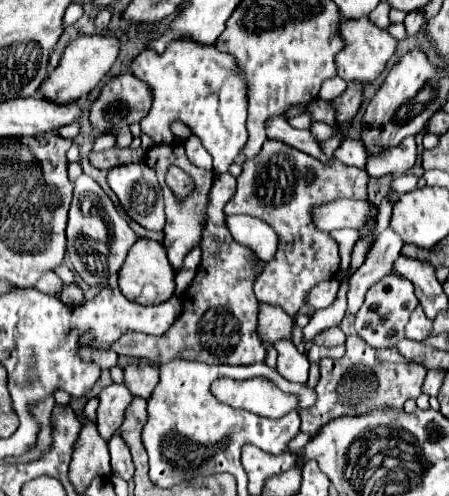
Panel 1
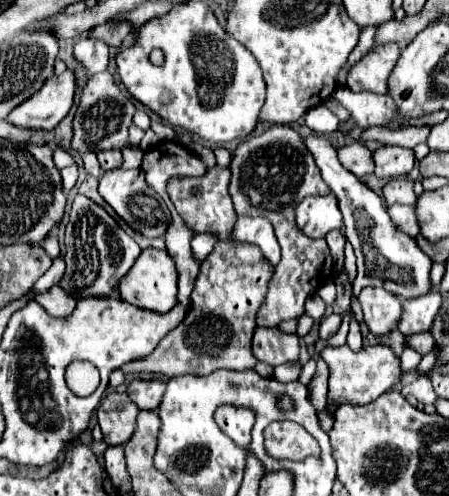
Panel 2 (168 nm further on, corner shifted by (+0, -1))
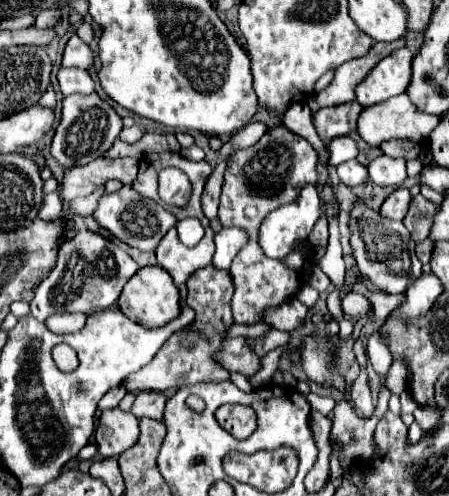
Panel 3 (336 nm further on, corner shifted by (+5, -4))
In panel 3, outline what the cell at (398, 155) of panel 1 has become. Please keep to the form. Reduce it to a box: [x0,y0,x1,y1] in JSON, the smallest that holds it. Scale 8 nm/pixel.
[368,154,406,186]

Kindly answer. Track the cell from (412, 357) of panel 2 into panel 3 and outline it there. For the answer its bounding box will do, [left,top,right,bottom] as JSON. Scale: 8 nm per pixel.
[330,388,392,480]

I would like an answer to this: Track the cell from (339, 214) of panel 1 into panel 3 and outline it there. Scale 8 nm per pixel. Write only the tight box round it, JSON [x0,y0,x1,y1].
[260,184,322,258]

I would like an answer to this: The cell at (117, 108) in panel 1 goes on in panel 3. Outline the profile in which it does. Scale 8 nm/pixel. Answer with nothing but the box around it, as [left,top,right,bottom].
[52,92,122,168]

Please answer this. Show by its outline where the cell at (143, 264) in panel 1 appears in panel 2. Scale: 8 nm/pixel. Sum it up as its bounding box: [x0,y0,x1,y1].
[119,249,177,313]

